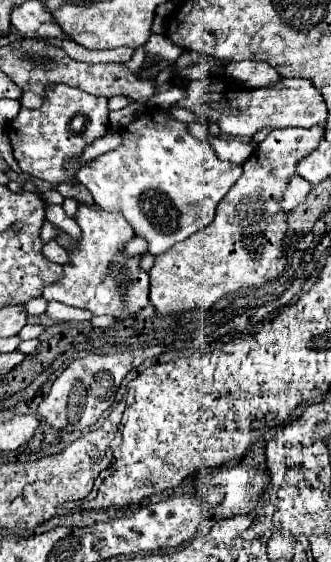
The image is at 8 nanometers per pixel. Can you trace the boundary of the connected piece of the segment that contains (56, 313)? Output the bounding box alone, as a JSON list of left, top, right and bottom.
[46,302,92,320]

